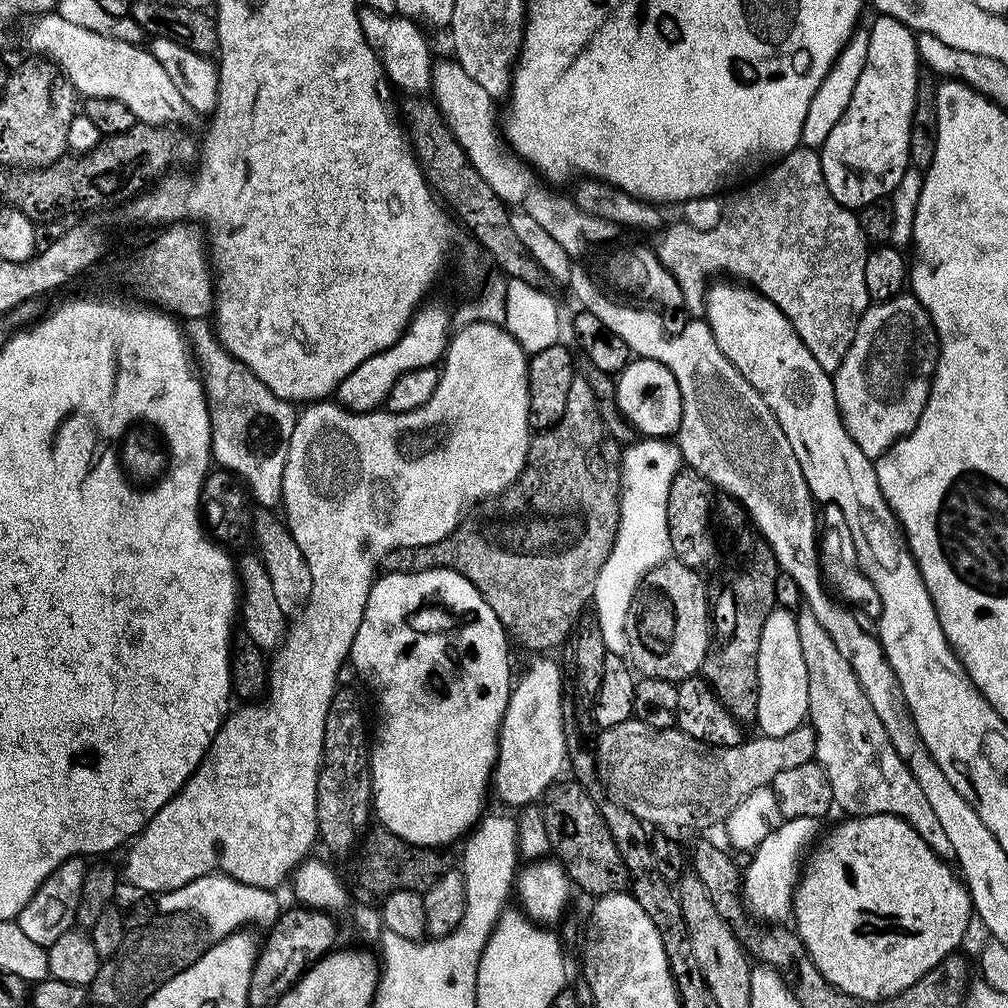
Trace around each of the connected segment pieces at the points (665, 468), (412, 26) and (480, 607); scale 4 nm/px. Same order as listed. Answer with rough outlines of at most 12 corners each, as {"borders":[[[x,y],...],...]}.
{"borders":[[[642,438],[620,457],[616,541],[592,591],[609,653],[672,556],[668,499],[679,443]],[[361,7],[359,26],[385,77],[431,89],[434,56],[413,19]],[[449,568],[372,582],[375,819],[443,849],[485,815],[509,633]]]}

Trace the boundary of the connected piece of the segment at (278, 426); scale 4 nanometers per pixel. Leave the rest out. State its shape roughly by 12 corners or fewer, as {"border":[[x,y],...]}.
{"border":[[186,335],[212,458],[264,510],[281,507],[298,408],[217,341]]}

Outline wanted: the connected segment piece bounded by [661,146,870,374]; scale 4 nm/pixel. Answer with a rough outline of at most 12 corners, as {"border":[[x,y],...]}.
{"border":[[789,152],[716,230],[683,220],[698,272],[689,315],[709,274],[755,288],[836,373],[869,306],[868,239]]}

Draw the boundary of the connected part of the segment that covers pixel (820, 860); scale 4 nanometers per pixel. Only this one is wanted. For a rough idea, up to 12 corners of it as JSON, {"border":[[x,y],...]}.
{"border":[[901,816],[803,865],[822,978],[889,1000],[959,949],[968,887]]}

